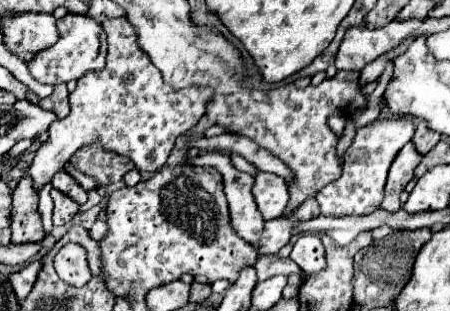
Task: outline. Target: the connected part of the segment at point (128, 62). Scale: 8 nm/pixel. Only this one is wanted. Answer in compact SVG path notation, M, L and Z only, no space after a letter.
M125 16L103 20L103 30L107 32L109 44L105 68L87 72L77 80L77 88L69 94L69 116L49 128L49 140L41 144L29 168L35 190L41 190L81 146L93 142L99 142L103 150L129 156L139 172L157 172L167 162L177 136L193 128L205 114L211 90L199 90L195 86L171 90L151 58L139 48L135 30Z

